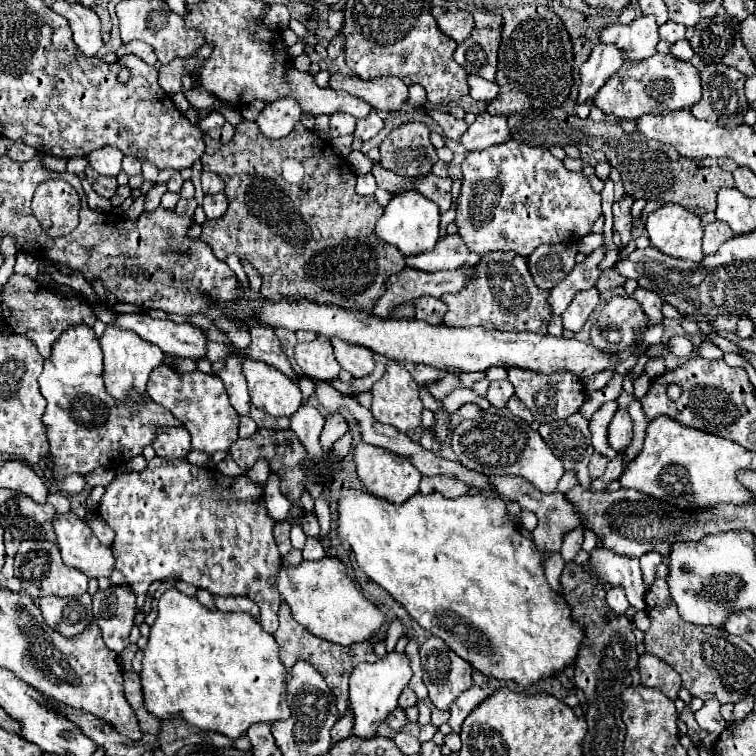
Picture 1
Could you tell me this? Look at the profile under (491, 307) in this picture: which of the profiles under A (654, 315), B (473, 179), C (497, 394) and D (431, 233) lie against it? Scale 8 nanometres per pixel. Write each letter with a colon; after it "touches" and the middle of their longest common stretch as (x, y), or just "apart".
A: apart
B: touches (505, 250)
C: apart
D: apart

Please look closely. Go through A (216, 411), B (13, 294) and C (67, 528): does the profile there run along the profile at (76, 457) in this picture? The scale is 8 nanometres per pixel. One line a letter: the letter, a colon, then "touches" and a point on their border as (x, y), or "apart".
A: touches (166, 409)
B: touches (62, 332)
C: apart

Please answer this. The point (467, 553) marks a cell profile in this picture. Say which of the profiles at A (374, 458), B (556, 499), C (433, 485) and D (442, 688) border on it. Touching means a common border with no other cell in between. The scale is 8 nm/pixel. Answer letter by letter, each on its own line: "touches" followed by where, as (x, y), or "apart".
A: touches (388, 499)
B: touches (536, 549)
C: touches (442, 494)
D: touches (454, 651)

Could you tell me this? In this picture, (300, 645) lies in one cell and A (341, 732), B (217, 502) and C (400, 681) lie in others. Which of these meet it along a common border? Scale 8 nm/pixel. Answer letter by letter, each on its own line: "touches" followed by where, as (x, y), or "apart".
A: touches (346, 711)
B: touches (277, 619)
C: touches (352, 672)

